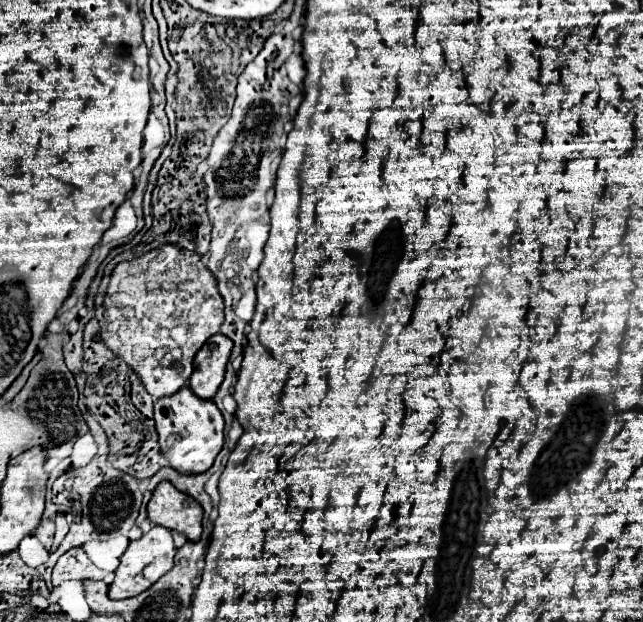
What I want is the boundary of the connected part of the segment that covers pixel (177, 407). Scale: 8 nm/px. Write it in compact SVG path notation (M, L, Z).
M184 387L178 391L178 395L160 399L154 405L154 419L160 453L168 459L168 465L172 469L176 469L180 475L198 475L206 473L212 467L216 455L224 445L224 417L214 401L202 403L202 399Z

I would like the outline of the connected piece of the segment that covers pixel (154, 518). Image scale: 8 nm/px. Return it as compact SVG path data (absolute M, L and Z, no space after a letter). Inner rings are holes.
M160 483L148 503L148 519L152 525L160 525L186 535L188 541L200 541L202 535L202 507L194 499L186 499L180 491L174 491L170 483Z

